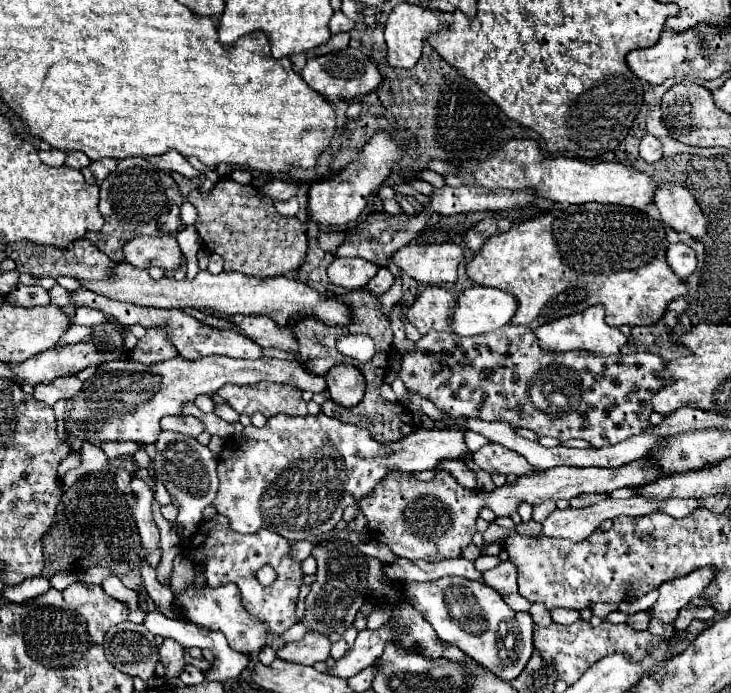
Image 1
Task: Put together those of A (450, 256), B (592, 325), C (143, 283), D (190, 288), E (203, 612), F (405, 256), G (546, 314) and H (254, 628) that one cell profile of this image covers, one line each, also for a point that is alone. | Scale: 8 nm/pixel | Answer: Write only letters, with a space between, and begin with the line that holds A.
A F
B
C D
E H
G

